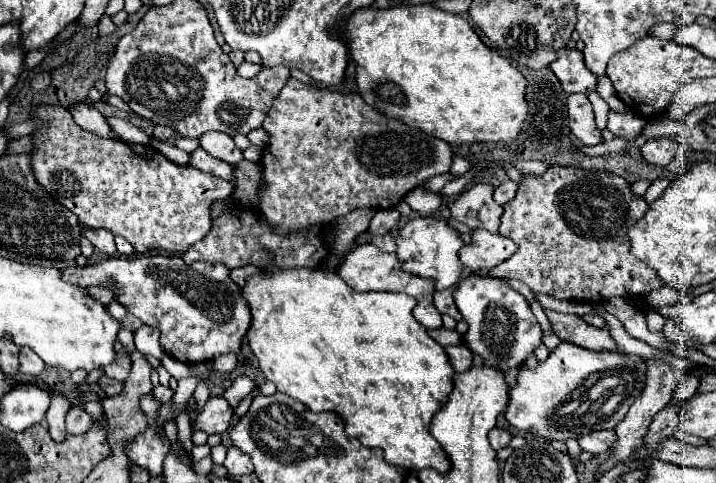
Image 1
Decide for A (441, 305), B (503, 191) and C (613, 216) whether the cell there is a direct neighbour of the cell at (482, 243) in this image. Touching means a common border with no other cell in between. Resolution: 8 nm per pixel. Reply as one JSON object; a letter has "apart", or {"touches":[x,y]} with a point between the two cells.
{"A":"apart","B":"apart","C":{"touches":[510,255]}}

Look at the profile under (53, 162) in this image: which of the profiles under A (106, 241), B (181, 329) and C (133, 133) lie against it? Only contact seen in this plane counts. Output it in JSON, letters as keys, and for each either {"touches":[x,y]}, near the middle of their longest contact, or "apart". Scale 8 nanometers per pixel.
{"A":{"touches":[103,229]},"B":{"touches":[163,251]},"C":{"touches":[134,142]}}

